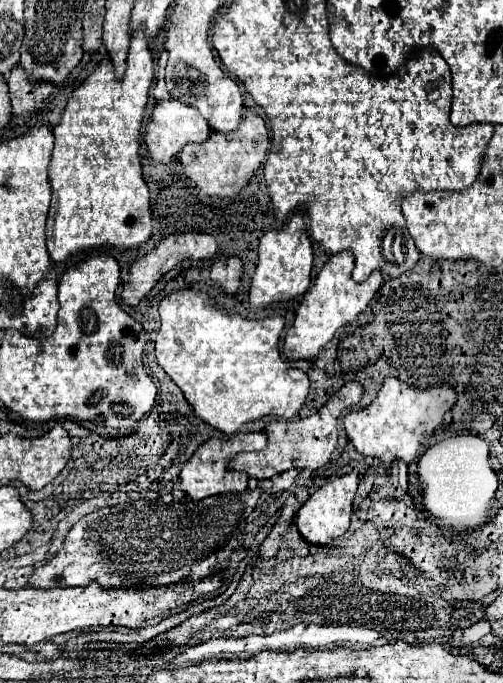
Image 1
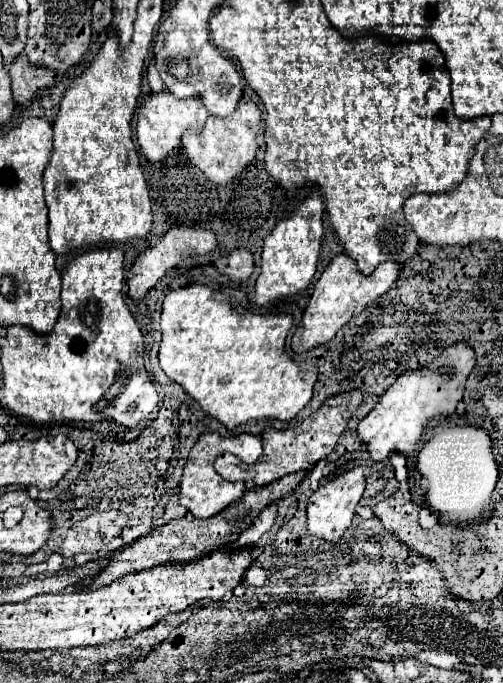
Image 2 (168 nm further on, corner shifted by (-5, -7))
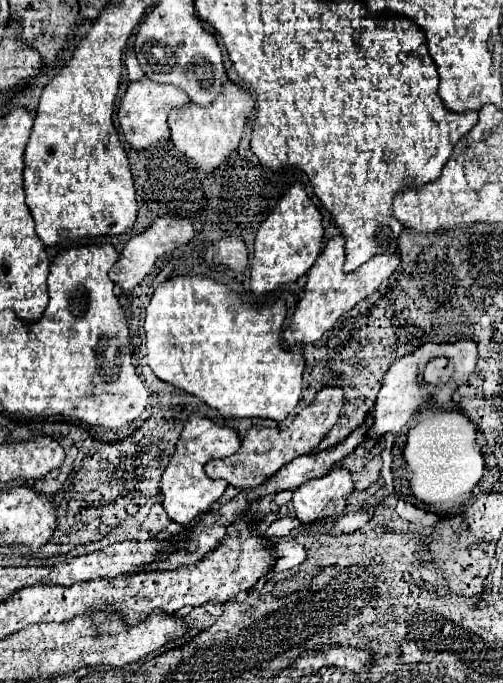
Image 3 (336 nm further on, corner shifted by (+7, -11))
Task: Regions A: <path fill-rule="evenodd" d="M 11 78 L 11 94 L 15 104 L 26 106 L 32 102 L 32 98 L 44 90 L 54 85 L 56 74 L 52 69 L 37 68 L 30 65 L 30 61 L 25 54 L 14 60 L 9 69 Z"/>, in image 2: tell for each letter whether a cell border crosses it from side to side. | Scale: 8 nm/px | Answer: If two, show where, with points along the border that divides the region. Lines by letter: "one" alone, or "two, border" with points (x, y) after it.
A: one

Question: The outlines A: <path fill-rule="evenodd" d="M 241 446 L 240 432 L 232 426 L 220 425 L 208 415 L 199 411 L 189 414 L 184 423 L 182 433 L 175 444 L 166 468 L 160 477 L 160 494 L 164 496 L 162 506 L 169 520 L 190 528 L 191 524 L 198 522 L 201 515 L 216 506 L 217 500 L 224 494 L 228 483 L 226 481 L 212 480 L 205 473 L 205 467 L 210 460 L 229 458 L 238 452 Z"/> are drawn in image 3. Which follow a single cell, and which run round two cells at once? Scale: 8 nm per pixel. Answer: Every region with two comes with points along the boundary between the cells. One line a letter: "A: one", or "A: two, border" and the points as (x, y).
A: one

